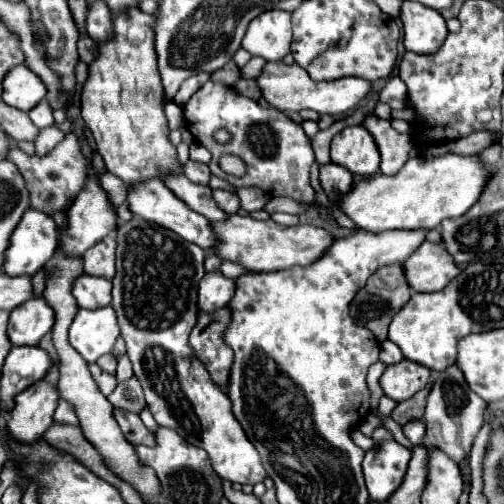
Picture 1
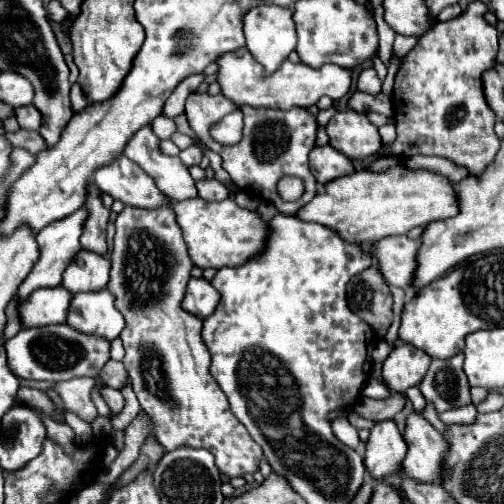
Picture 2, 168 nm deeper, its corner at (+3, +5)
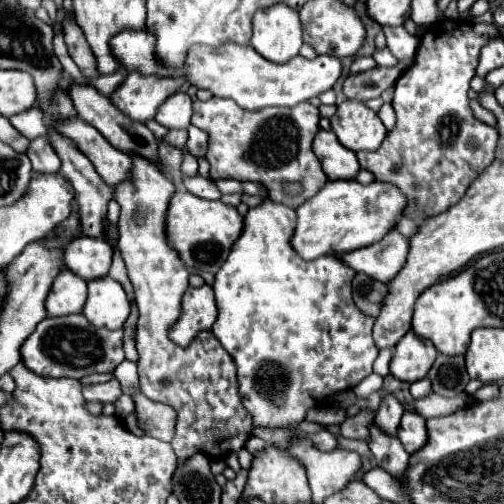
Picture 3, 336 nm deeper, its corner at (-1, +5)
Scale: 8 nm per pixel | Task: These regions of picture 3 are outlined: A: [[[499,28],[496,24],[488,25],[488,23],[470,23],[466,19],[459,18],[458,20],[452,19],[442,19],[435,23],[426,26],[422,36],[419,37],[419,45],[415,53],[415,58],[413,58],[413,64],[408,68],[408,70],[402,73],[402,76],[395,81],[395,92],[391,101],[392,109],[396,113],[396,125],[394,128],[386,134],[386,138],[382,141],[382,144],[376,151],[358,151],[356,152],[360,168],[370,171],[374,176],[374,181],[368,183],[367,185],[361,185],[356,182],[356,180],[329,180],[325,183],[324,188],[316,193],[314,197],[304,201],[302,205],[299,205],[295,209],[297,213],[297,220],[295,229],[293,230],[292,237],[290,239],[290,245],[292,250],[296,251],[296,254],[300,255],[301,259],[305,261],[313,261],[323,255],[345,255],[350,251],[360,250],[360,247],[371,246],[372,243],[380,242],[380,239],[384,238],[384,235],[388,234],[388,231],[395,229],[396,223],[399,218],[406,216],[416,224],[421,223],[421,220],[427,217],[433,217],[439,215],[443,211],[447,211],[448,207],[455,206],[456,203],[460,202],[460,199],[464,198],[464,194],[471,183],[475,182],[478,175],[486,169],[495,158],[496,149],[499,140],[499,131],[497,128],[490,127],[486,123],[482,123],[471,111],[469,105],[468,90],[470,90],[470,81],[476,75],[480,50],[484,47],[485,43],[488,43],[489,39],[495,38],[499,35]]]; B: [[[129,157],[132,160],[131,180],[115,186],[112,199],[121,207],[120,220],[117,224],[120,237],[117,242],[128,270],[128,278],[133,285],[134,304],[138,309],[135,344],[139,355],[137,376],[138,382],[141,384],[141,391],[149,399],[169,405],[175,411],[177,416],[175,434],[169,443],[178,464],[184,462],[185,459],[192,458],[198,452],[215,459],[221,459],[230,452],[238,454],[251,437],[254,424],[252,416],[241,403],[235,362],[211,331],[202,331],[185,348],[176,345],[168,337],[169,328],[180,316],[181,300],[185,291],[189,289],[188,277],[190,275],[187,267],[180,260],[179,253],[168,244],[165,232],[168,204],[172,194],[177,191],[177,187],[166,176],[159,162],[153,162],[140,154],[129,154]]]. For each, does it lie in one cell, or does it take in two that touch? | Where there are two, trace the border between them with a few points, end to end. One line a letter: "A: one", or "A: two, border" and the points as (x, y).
A: two, border (374, 181), (389, 182), (403, 193), (406, 200), (402, 212), (404, 215)
B: one

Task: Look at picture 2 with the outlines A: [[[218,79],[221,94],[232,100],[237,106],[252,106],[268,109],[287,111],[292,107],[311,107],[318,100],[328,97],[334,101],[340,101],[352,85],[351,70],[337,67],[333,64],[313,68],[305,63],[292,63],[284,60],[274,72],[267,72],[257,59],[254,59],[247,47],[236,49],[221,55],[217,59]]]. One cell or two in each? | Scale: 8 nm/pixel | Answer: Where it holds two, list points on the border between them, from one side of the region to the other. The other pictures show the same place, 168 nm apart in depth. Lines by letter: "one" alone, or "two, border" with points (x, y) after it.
A: one

